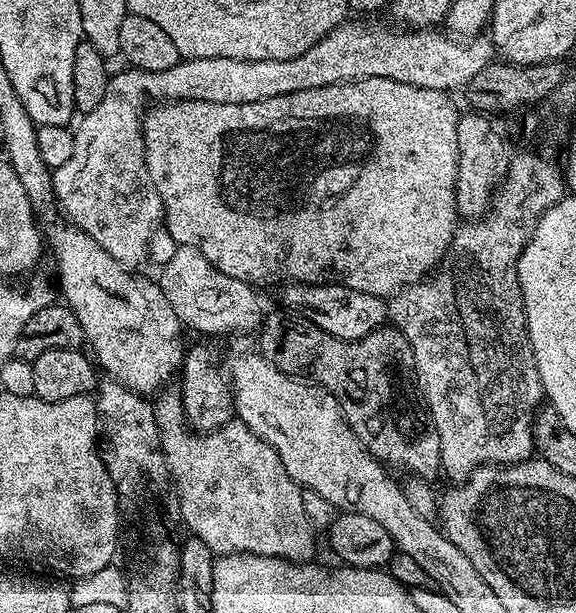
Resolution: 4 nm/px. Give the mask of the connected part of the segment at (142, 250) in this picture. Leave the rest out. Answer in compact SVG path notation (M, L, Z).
M346 21L340 23L334 31L329 31L317 42L311 45L311 49L307 49L303 53L299 53L299 57L294 59L272 59L271 61L239 61L231 57L207 57L206 59L182 59L171 69L167 69L163 73L151 73L150 71L139 71L136 69L124 69L118 73L110 74L109 84L107 85L107 93L103 97L103 101L99 101L99 105L95 109L91 109L91 113L81 115L79 122L73 131L73 140L75 141L75 150L71 152L71 157L64 165L59 165L52 172L53 176L53 197L56 206L61 207L61 211L66 220L72 223L83 233L87 233L87 237L91 237L99 243L107 251L107 253L123 264L124 267L130 269L140 268L140 263L146 262L149 253L149 242L163 223L163 208L161 198L155 189L155 185L151 181L151 173L147 173L147 161L145 160L145 142L143 141L143 133L141 132L142 112L137 112L137 106L144 99L153 99L149 101L176 101L178 99L202 99L203 101L211 101L212 103L250 103L251 101L267 101L271 97L283 97L287 93L299 93L303 89L319 89L323 85L335 85L336 83L354 83L356 79L366 79L367 77L387 77L391 81L403 81L407 85L415 85L423 89L435 89L436 91L456 92L456 87L461 89L468 88L471 77L475 77L475 73L479 73L479 69L483 69L491 62L494 62L495 52L493 50L493 40L489 37L454 37L452 34L446 33L441 29L398 29L396 26L388 25L384 27L381 23L352 23Z

